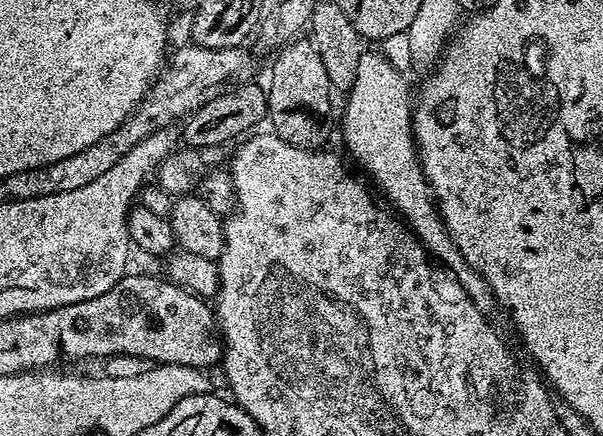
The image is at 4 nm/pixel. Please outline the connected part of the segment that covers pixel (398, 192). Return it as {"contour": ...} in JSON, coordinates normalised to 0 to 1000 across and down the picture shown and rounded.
{"contour":[[[607,112],[597,131],[597,149],[590,149],[590,177],[572,227],[574,248],[569,255],[566,248],[564,273],[567,264],[567,310],[582,351],[647,454],[655,475],[652,482],[665,495],[675,523],[687,532],[688,548],[758,640],[789,709],[818,716],[816,709],[823,704],[818,663],[794,622],[769,599],[763,571],[756,571],[756,553],[750,553],[736,516],[720,461],[720,440],[713,436],[713,420],[700,394],[693,339],[687,335],[683,200],[680,209],[672,177],[637,128]]]}

